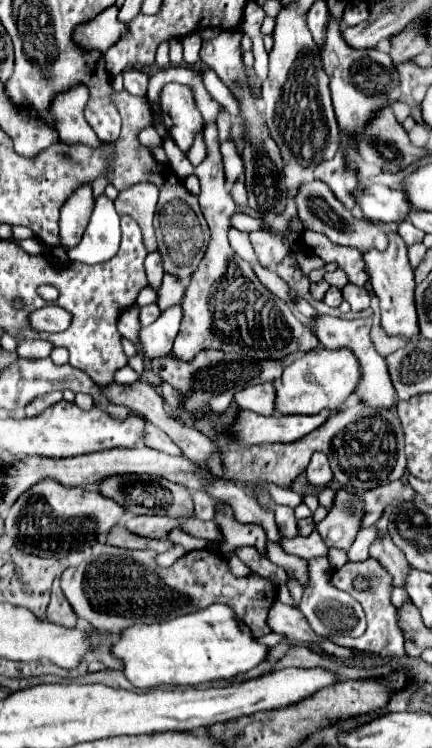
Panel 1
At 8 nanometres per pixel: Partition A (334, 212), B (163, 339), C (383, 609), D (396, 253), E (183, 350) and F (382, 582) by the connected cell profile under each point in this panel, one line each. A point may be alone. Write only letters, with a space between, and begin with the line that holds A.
A
B
C F
D
E

